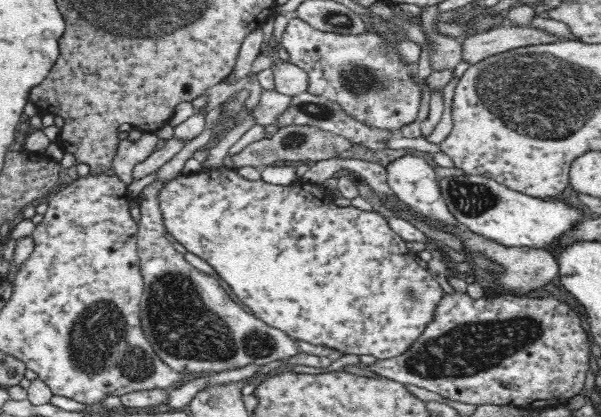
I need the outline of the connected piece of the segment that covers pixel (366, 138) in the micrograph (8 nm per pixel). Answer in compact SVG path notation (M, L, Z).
M309 92L291 95L290 97L289 107L273 121L273 125L277 127L277 129L288 125L314 125L315 127L319 127L319 129L325 129L342 135L352 142L361 143L361 145L365 145L365 147L369 147L369 149L385 148L385 144L381 141L393 135L393 133L387 132L387 130L381 130L375 127L369 128L369 126L363 124L363 122L359 122L359 120L355 120L353 116L349 116L349 114L341 108L341 104L337 104L337 102L333 102L327 98L309 94Z

